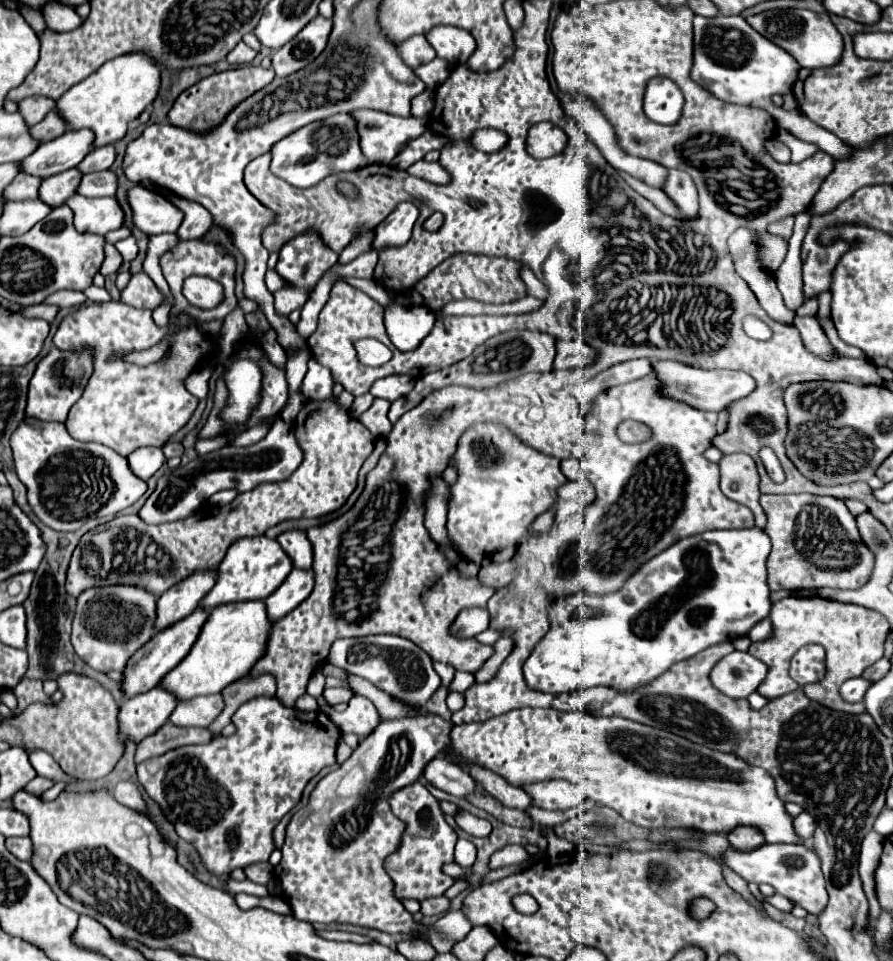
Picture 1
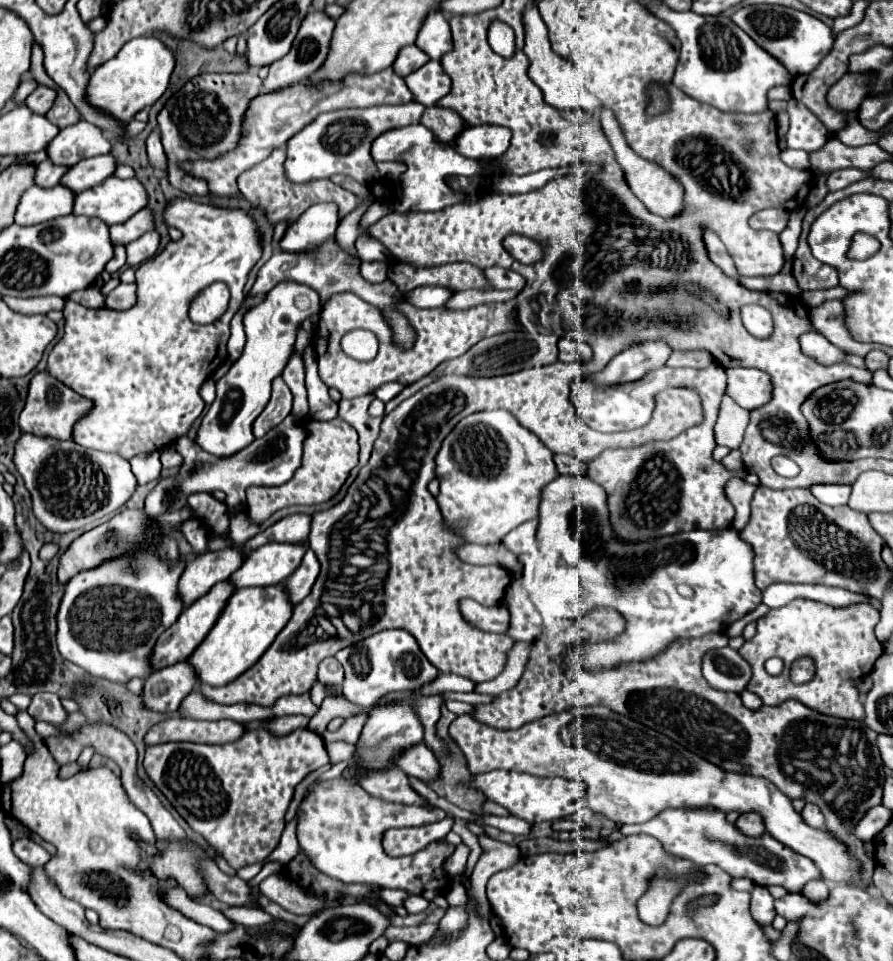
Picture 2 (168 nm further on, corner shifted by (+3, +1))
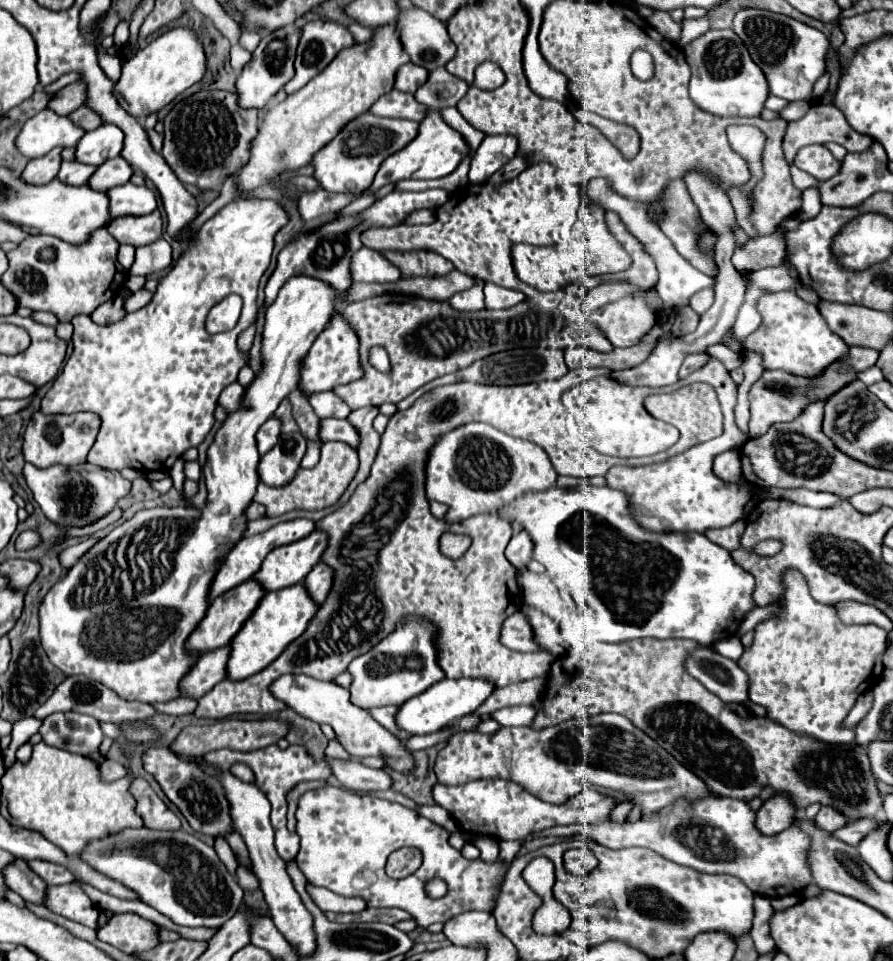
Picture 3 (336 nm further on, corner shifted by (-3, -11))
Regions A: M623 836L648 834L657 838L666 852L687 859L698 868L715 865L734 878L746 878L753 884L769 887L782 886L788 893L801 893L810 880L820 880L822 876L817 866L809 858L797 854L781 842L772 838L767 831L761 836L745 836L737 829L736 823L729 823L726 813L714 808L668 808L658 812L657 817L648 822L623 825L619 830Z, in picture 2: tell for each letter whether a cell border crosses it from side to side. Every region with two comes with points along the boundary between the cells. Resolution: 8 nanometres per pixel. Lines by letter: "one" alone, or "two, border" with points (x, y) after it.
A: one

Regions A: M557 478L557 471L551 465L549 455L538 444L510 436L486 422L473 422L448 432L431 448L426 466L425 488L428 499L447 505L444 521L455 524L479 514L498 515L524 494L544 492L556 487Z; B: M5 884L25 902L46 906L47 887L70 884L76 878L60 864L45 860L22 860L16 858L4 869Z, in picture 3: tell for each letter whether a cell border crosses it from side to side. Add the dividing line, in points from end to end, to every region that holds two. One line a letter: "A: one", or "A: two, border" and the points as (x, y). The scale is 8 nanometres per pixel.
A: one
B: two, border (27, 861), (28, 867), (48, 885)

